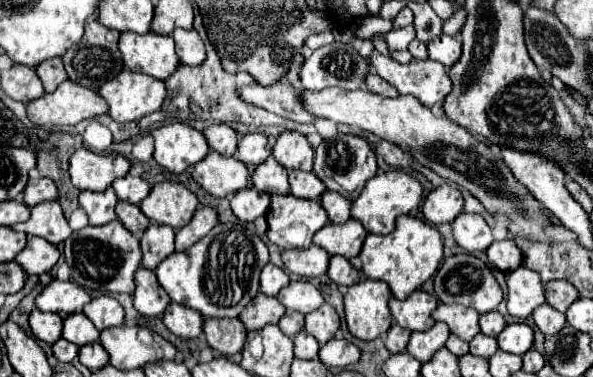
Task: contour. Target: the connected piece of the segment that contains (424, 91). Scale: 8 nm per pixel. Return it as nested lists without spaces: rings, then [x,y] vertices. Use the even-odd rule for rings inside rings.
[[[373,51],[369,55],[369,65],[401,95],[413,95],[427,107],[431,107],[433,103],[443,103],[443,99],[451,91],[451,79],[447,75],[447,69],[431,59],[413,59],[411,63],[401,65],[391,57]]]

